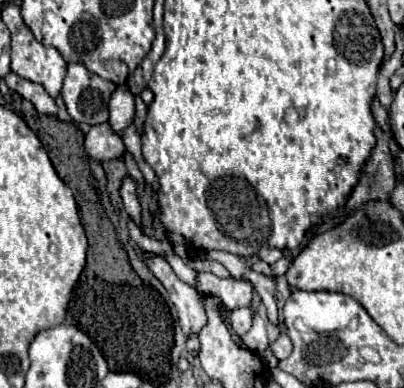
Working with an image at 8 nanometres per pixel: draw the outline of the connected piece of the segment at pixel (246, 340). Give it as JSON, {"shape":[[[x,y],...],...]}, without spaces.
{"shape":[[[254,314],[252,328],[248,330],[246,336],[242,336],[242,344],[252,350],[252,352],[264,352],[268,348],[268,338],[266,338],[266,324],[259,314]]]}

